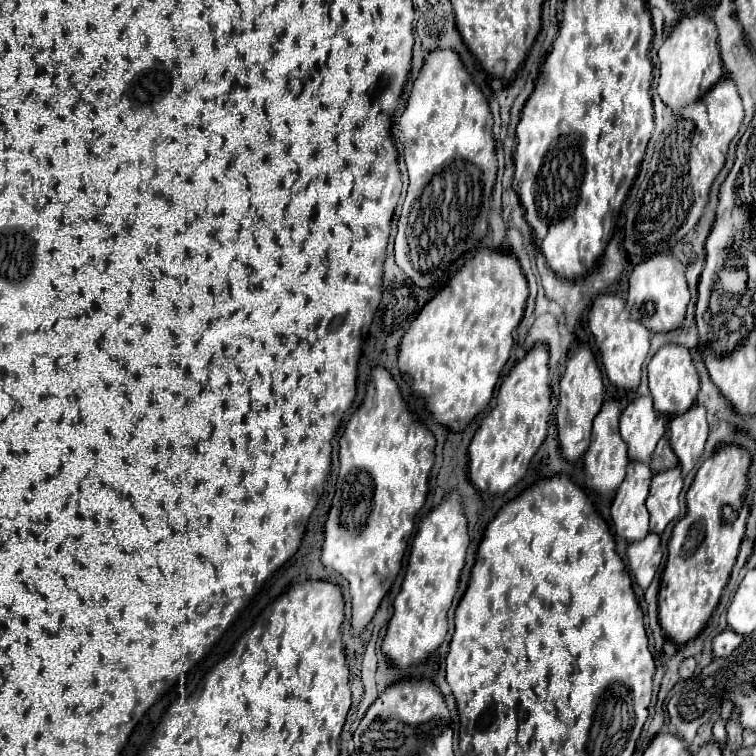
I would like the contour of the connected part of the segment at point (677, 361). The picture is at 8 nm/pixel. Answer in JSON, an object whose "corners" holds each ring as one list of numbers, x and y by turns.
{"corners":[[663,345,653,359,647,365,647,377,649,377,649,391,655,403,657,411,663,411,665,415,677,415,679,411,687,411,695,403,697,391,699,391,699,373,693,367,693,359,687,347,683,345]]}

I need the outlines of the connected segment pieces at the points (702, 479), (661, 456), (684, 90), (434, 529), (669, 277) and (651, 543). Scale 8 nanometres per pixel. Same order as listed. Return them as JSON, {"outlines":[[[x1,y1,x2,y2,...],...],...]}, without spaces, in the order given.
{"outlines":[[[735,443,723,445,699,467,695,481,687,491,687,513,673,529,659,589,659,623,667,637,677,645,699,635,729,581,749,517,749,505,745,503,749,467,751,453,745,447]],[[663,437,663,439,657,443,655,451,653,451,653,457,651,457,651,461,649,461,649,467,651,467,653,473,659,473,659,471,667,471,667,469,677,467,677,465,679,465,679,459,677,459,677,455,675,455,673,449,671,449,669,439]],[[707,15,683,17,673,27,671,35,665,39,665,43,659,49,659,71,661,75,659,75,657,93,669,109,679,111,685,105,697,101,701,95,705,95,723,75,715,23,711,23]],[[457,489,445,493,443,501,429,511,421,523,411,545,411,555,399,595,393,603,393,617,383,639,383,653,397,667,409,667,427,659,443,643,447,633,447,611,459,585,459,573,465,565,465,551,469,545,467,517]],[[673,253,653,255,633,269,627,289,627,309,631,311,631,317,643,323,649,331,663,333,677,329,685,319,687,303,689,287,685,279,685,265]],[[649,533,645,539,629,545,629,549,627,549,629,571,641,589,647,589,651,585,651,581,659,569,661,557,663,557,661,537,655,533]]]}

